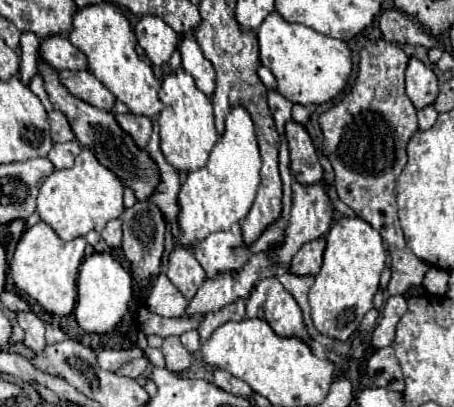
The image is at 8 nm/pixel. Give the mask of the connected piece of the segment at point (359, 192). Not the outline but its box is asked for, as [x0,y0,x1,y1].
[318,40,430,296]

